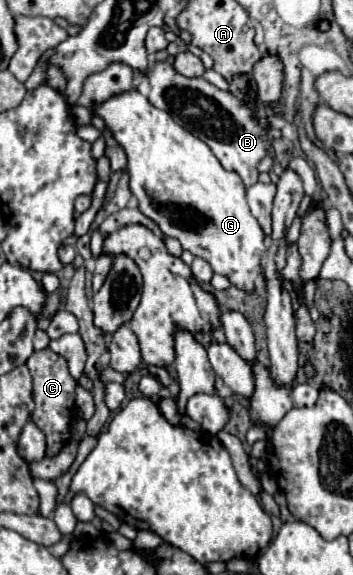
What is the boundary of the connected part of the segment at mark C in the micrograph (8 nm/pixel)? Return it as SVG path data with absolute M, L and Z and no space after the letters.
M50 348L38 350L32 354L32 358L26 362L32 374L32 400L34 400L34 412L32 422L44 432L46 436L46 456L56 456L62 446L70 440L70 424L76 418L74 410L74 394L76 394L76 380L68 372L66 360L52 352Z

